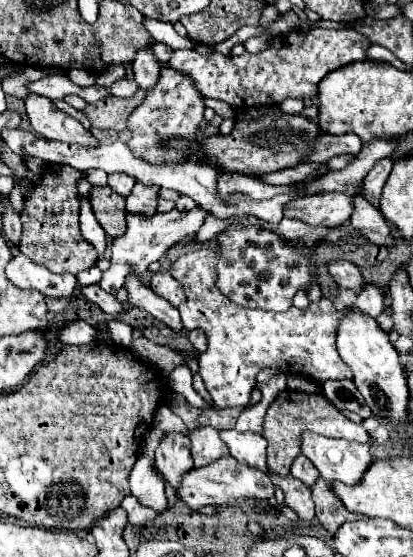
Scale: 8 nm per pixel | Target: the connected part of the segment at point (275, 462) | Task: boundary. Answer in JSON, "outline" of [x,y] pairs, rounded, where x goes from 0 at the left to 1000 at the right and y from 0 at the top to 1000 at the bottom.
{"outline":[[[690,700],[661,718],[661,725],[651,729],[651,736],[642,743],[642,790],[651,794],[646,837],[651,837],[656,851],[666,851],[666,855],[700,851],[705,829],[724,815],[719,811],[719,783],[729,783],[729,776],[743,776],[743,772],[777,779],[777,783],[797,783],[797,786],[835,786],[835,790],[860,790],[860,794],[884,794],[893,786],[884,768],[850,758],[782,707],[738,707],[738,704]]]}

